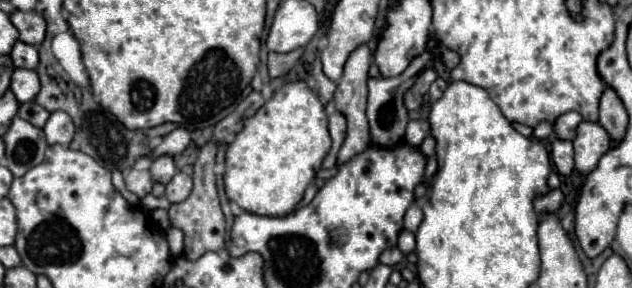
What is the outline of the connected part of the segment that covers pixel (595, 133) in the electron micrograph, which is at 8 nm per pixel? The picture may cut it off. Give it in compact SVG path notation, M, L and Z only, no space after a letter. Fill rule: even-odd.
M581 122L573 138L575 146L575 168L583 174L589 174L599 158L611 148L609 134L595 122Z

